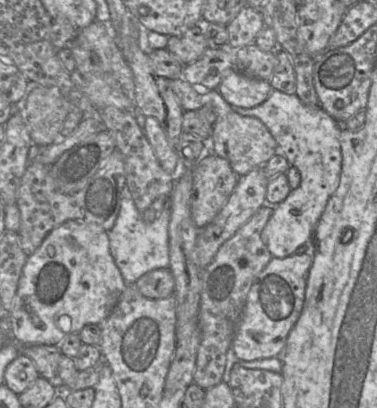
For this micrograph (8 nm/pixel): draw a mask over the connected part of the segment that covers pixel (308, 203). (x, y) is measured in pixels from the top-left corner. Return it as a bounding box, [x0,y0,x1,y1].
[232,89,342,258]

